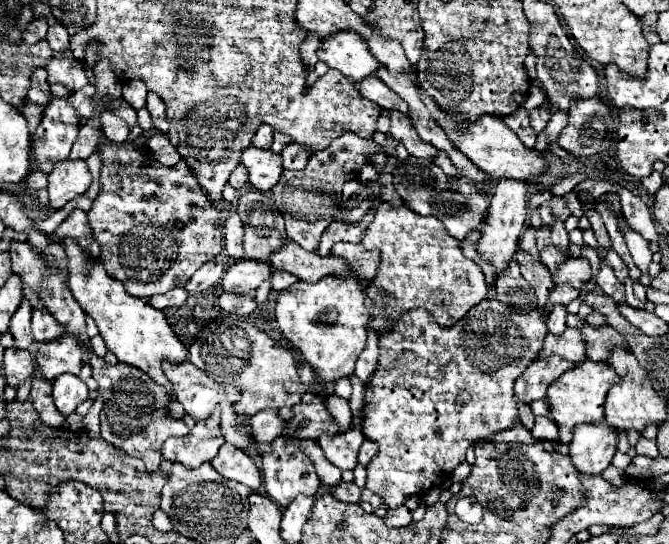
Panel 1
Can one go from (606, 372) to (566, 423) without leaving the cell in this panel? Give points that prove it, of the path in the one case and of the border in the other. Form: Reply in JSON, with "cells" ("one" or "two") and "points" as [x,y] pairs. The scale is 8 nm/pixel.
{"cells":"one","points":[[583,394]]}

